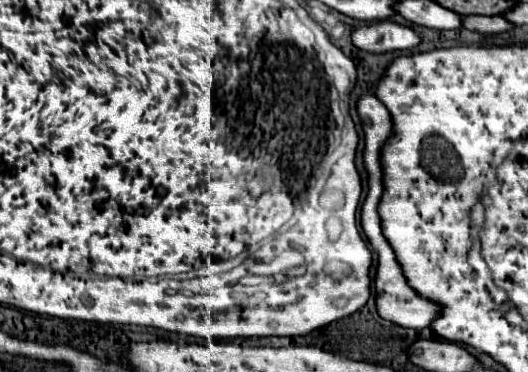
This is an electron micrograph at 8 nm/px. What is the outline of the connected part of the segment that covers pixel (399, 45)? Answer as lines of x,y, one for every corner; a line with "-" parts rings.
394,21
371,22
352,33
354,47
370,53
386,51
404,51
420,43
420,35
404,25

